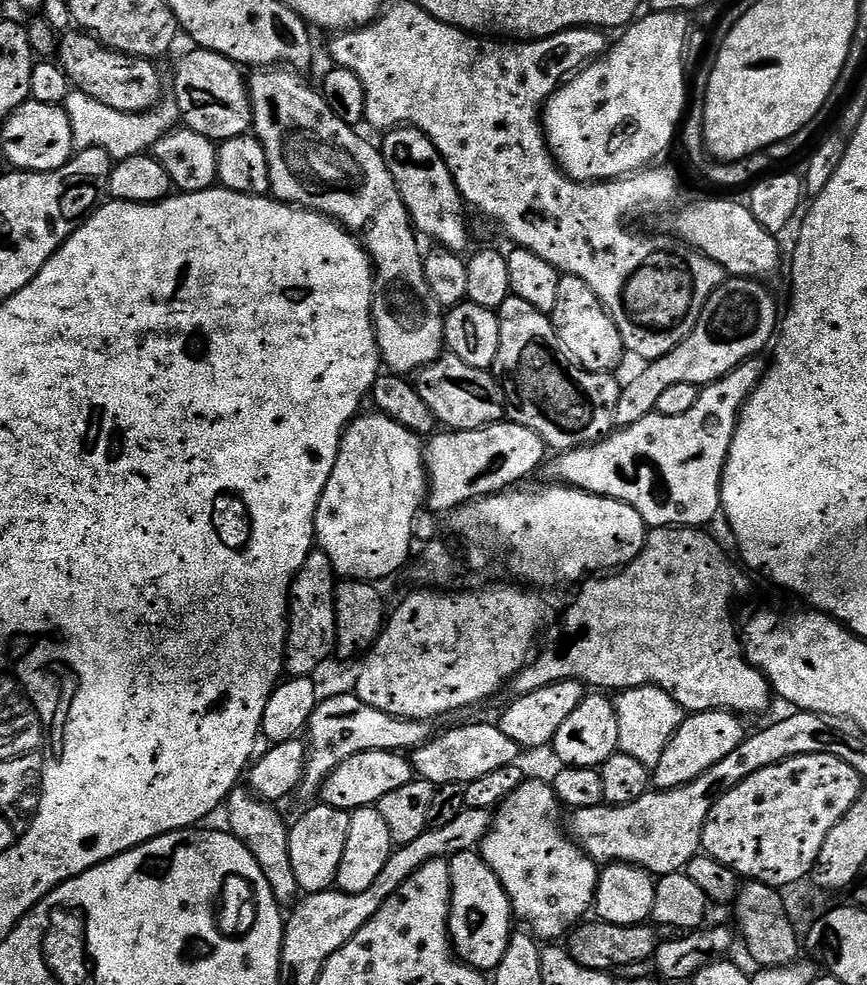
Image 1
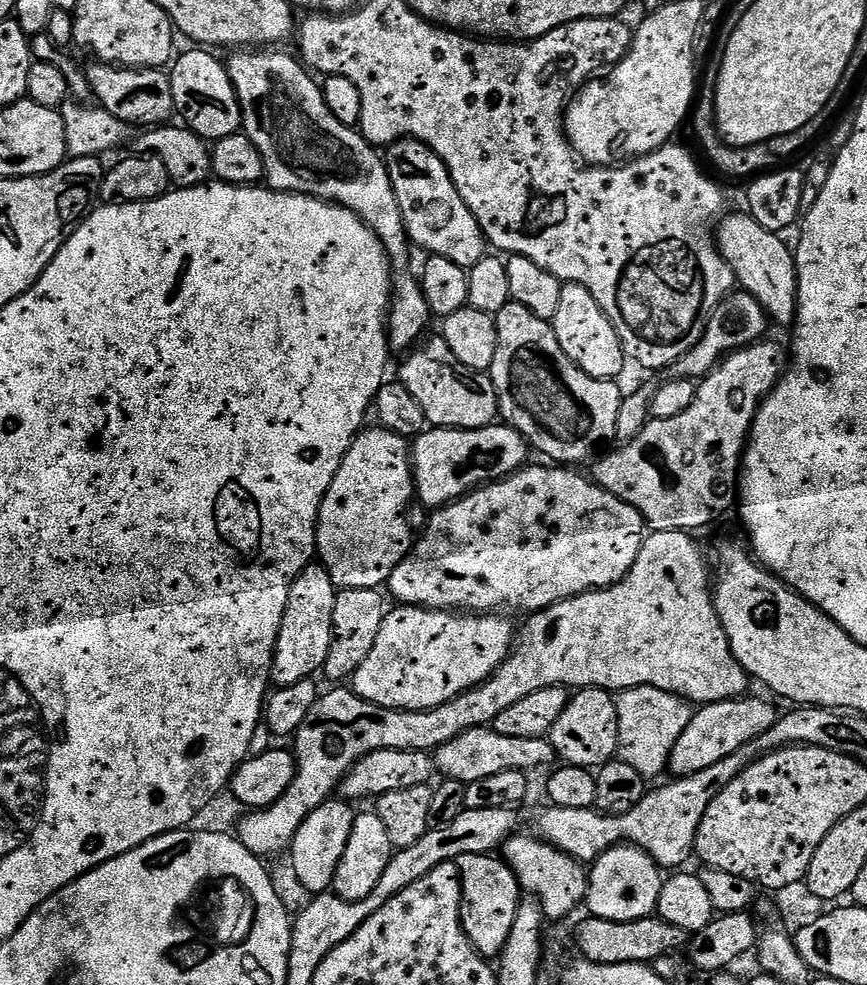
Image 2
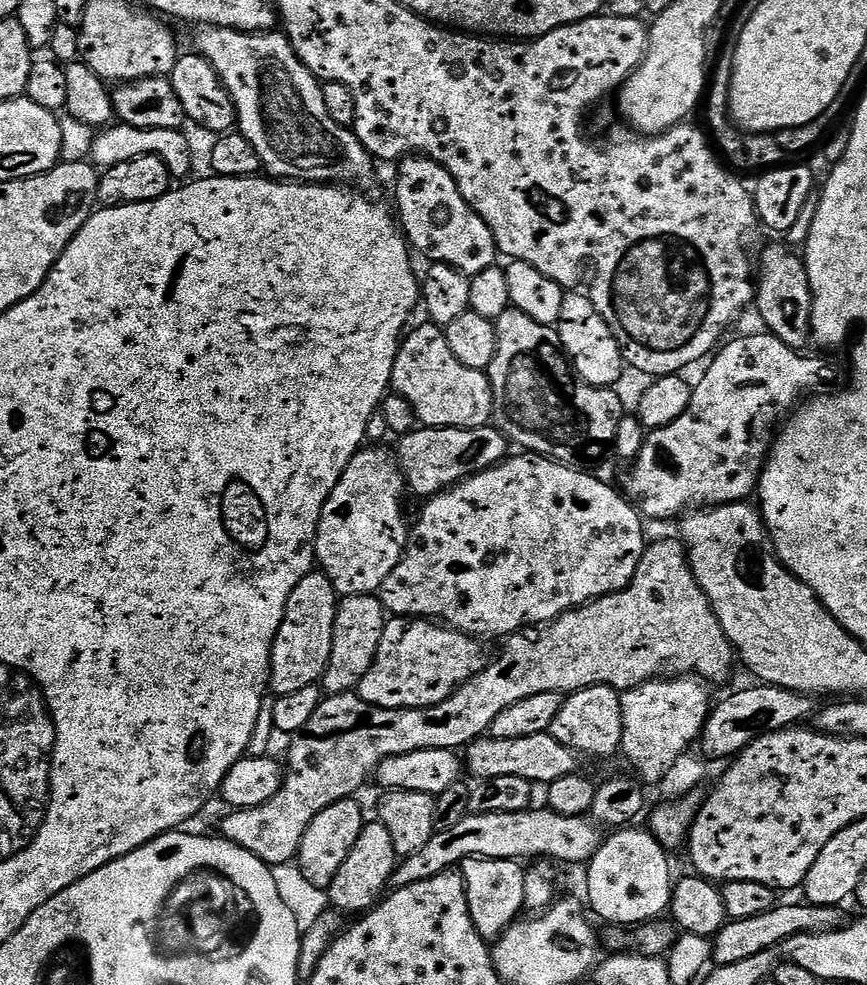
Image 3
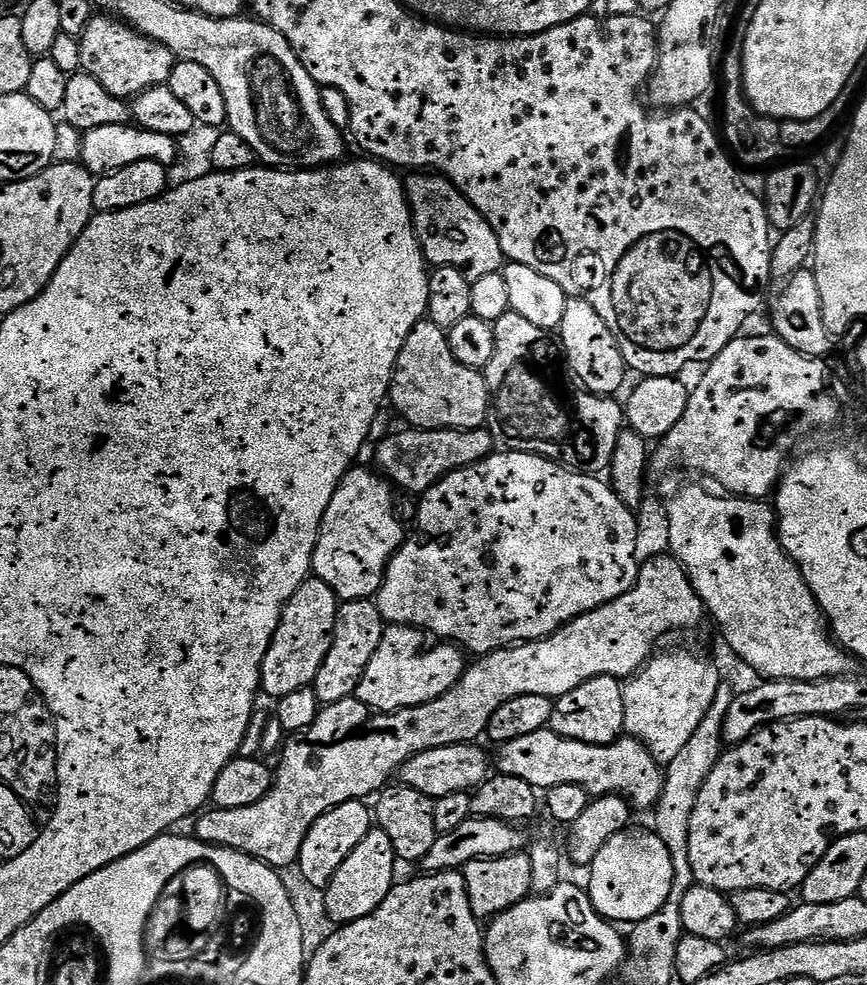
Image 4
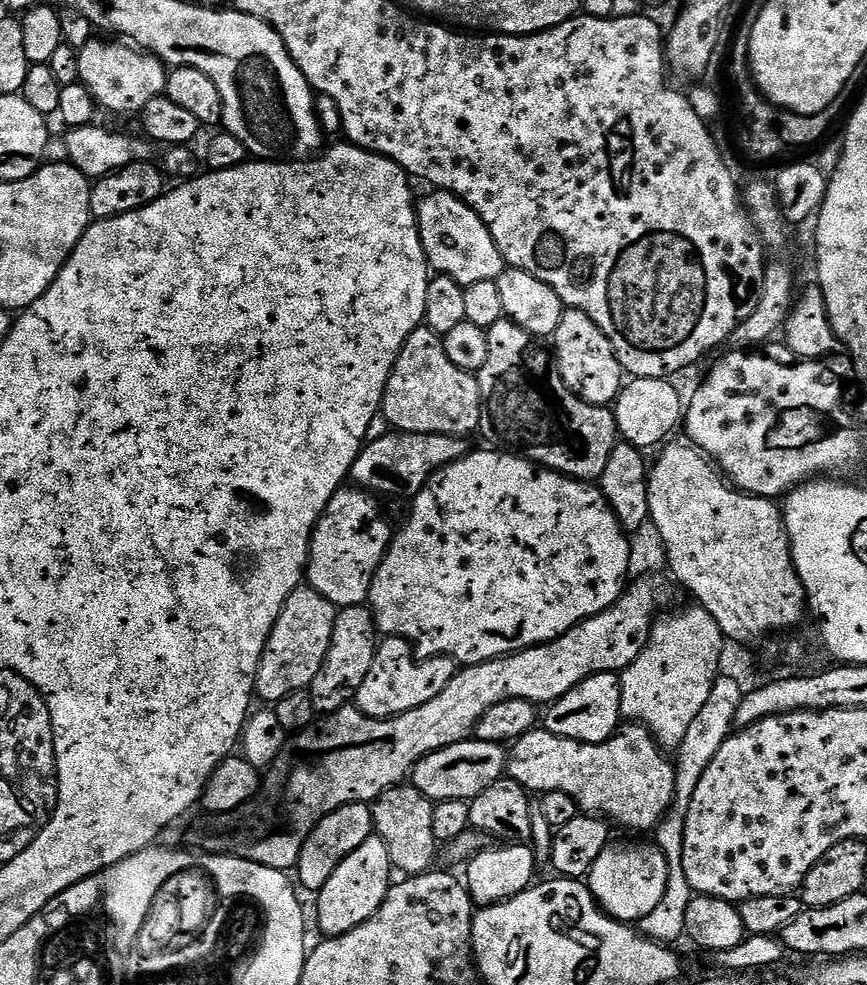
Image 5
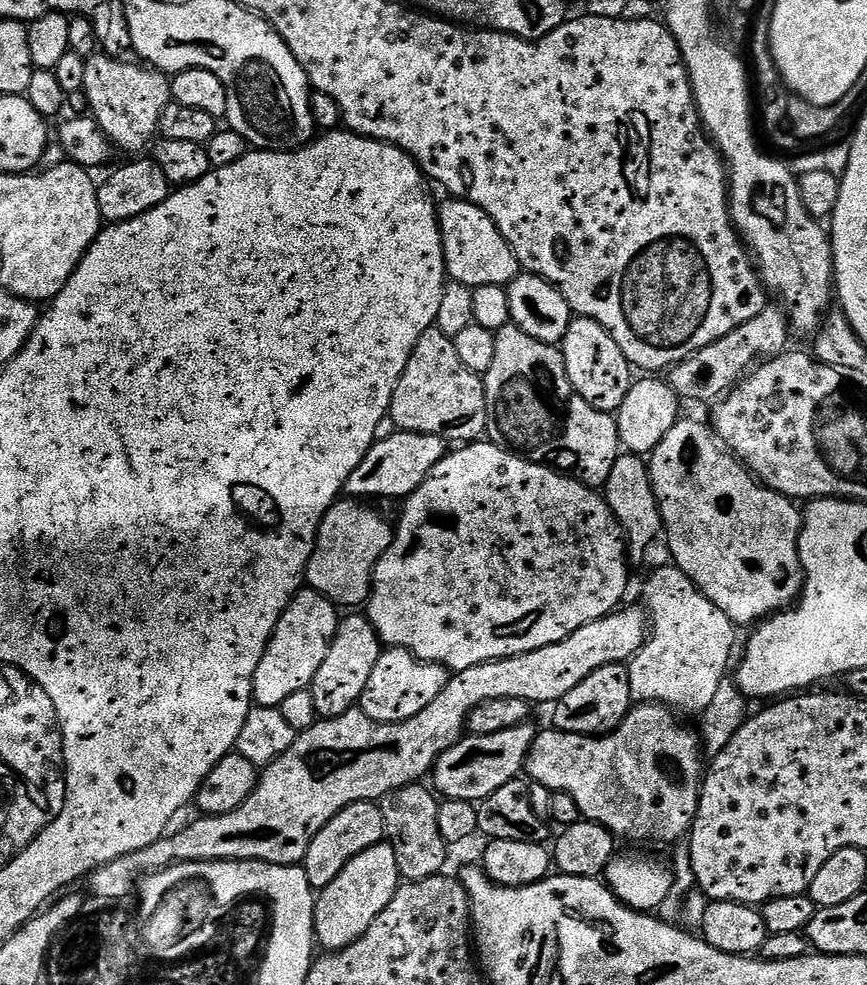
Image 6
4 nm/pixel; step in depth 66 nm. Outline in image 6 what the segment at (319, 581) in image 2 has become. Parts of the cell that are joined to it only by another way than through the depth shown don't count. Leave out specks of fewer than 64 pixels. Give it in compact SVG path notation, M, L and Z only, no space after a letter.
M304 586L292 598L292 603L276 623L274 634L262 654L252 679L252 699L259 707L277 708L290 694L311 689L314 674L330 650L330 642L338 623L337 605L326 599L321 592Z

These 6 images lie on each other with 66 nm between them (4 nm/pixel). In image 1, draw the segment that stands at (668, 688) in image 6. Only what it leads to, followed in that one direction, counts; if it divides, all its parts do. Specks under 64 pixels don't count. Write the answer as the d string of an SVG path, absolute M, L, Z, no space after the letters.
M648 685L625 689L613 699L618 715L619 751L630 754L649 768L656 767L661 754L685 718L685 711L665 691Z

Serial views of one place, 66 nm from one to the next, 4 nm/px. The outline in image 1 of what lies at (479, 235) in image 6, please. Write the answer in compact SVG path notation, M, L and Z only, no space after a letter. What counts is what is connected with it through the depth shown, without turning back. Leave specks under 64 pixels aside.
M411 126L393 128L385 131L383 136L384 141L379 141L378 147L398 186L402 202L412 219L412 227L421 237L429 236L436 240L432 242L439 247L463 253L468 244L468 224L464 221L466 205L434 142Z

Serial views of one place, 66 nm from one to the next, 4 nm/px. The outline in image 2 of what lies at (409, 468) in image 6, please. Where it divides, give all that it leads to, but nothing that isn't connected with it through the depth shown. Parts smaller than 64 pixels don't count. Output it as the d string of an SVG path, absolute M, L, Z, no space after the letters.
M503 422L484 428L429 427L410 444L415 499L428 510L444 508L485 484L520 471L525 467L528 452L530 445L523 434Z

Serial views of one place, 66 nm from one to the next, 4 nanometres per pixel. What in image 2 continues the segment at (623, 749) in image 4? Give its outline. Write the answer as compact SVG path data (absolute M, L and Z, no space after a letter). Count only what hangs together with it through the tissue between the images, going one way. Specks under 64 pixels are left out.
M491 726L472 728L469 732L458 734L458 738L446 742L434 752L435 771L441 777L457 780L466 785L470 782L478 782L478 778L499 774L502 770L522 772L540 768L551 760L554 760L554 753L547 739L506 738L506 734L498 734Z

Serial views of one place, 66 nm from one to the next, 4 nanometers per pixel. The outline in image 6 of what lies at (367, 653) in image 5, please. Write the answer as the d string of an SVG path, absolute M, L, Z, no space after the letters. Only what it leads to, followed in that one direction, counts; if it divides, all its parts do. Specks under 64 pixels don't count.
M367 615L348 616L345 620L343 617L337 623L336 633L330 642L330 650L326 650L326 658L322 666L318 666L318 674L314 674L312 679L310 691L314 698L317 717L341 716L359 705L366 690L366 682L370 682L374 666L378 666L381 651L380 639Z

